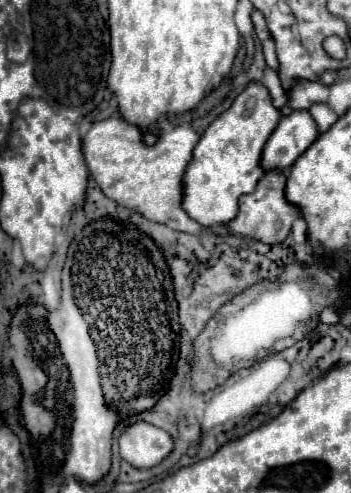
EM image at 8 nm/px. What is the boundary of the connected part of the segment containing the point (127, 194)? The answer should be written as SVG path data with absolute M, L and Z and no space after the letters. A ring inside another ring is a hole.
M107 118L91 124L87 134L83 136L81 150L85 154L85 162L93 180L99 184L103 194L115 204L131 208L133 212L141 214L151 222L167 224L169 228L189 234L201 234L207 230L193 222L181 210L181 180L185 166L193 156L191 152L197 140L197 132L185 126L177 126L173 130L159 130L157 144L145 146L139 128L127 124L123 118Z

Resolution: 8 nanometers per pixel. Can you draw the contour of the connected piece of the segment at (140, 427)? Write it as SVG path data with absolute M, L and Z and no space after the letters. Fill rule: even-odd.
M143 420L131 422L119 436L121 458L135 468L157 466L173 448L171 436Z

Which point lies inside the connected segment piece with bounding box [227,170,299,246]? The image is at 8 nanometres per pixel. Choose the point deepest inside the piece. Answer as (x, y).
(265, 215)

